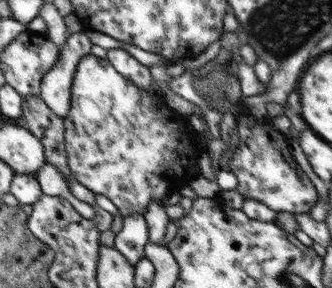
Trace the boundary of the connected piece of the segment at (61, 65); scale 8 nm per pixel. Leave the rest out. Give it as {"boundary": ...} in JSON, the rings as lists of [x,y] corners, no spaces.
{"boundary":[[[85,31],[69,34],[59,48],[57,62],[43,75],[39,96],[63,119],[71,109],[71,87],[77,64],[91,54],[92,45]]]}

